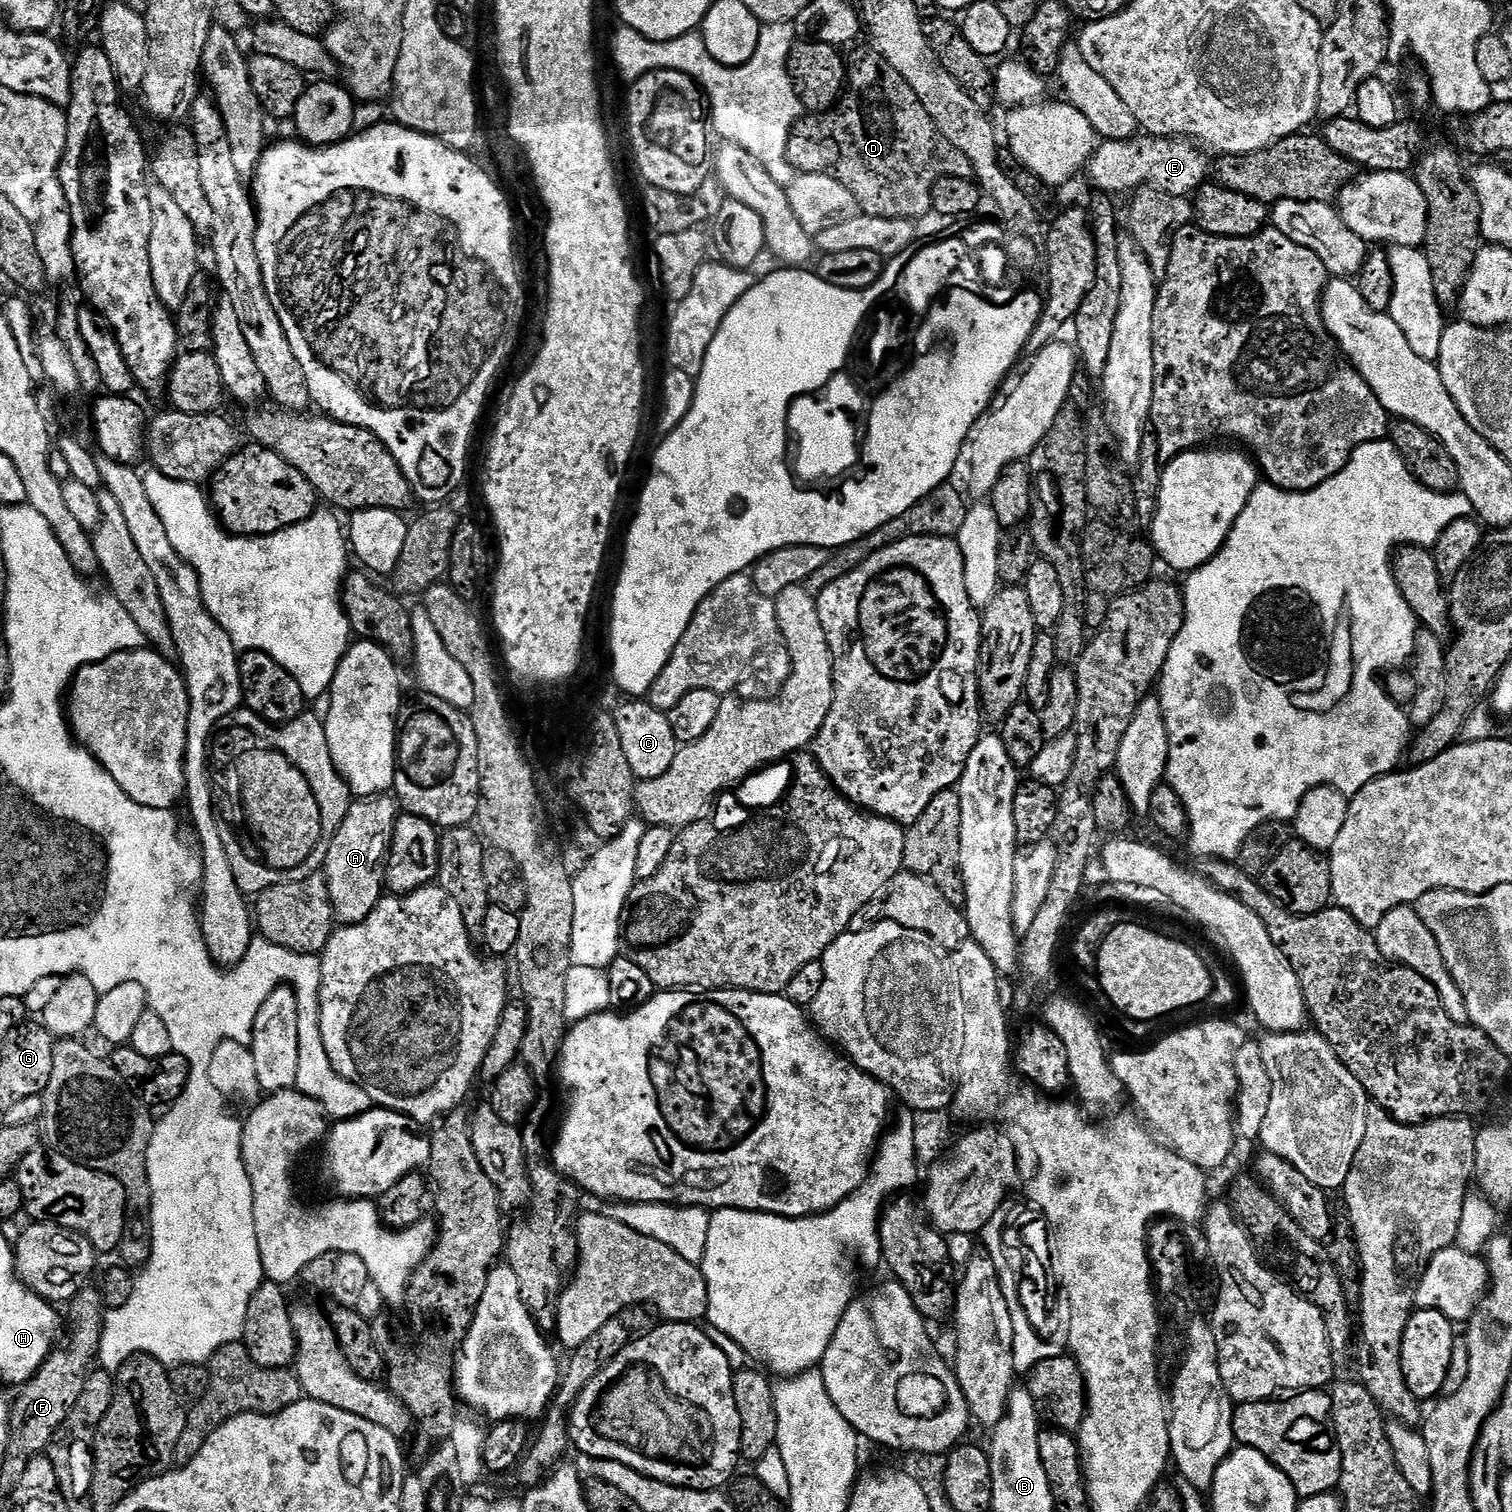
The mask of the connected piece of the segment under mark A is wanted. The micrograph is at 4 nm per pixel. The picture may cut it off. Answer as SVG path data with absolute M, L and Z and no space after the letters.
M395 795L353 799L346 822L338 826L338 834L334 834L334 842L330 842L330 854L322 873L328 883L332 915L337 925L362 922L385 895L386 857L390 852L396 820L401 815L402 808Z

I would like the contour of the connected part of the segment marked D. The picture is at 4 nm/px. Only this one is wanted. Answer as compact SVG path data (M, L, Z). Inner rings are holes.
M876 50L862 53L853 64L851 61L847 65L844 95L840 97L836 107L831 108L828 112L805 115L797 121L790 133L787 158L793 168L799 173L824 172L826 175L837 179L838 182L846 186L846 189L850 190L850 193L854 194L854 198L857 199L858 206L863 215L898 218L899 220L919 221L921 219L920 216L929 215L932 206L932 187L934 186L934 182L938 182L940 176L953 176L954 178L966 178L967 180L973 179L971 162L969 158L966 158L966 154L962 154L962 151L955 149L942 136L938 130L938 126L931 120L925 107L919 102L918 95L907 84L906 79L902 78L902 75L898 74L898 70L894 70L894 67L890 66L890 62Z

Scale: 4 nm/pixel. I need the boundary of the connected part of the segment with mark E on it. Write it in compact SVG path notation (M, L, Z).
M1140 134L1135 138L1130 140L1104 140L1103 143L1099 145L1096 149L1096 153L1092 156L1092 159L1088 161L1086 165L1086 176L1092 179L1092 184L1096 187L1095 191L1100 194L1117 194L1116 192L1124 192L1129 188L1129 190L1135 190L1137 188L1143 188L1145 186L1149 188L1157 188L1162 190L1166 194L1174 194L1175 196L1187 196L1191 197L1193 193L1199 189L1200 185L1205 183L1210 176L1210 160L1208 164L1209 153L1205 151L1203 147L1197 146L1193 141L1187 138L1173 138L1170 136L1154 136L1151 134Z

